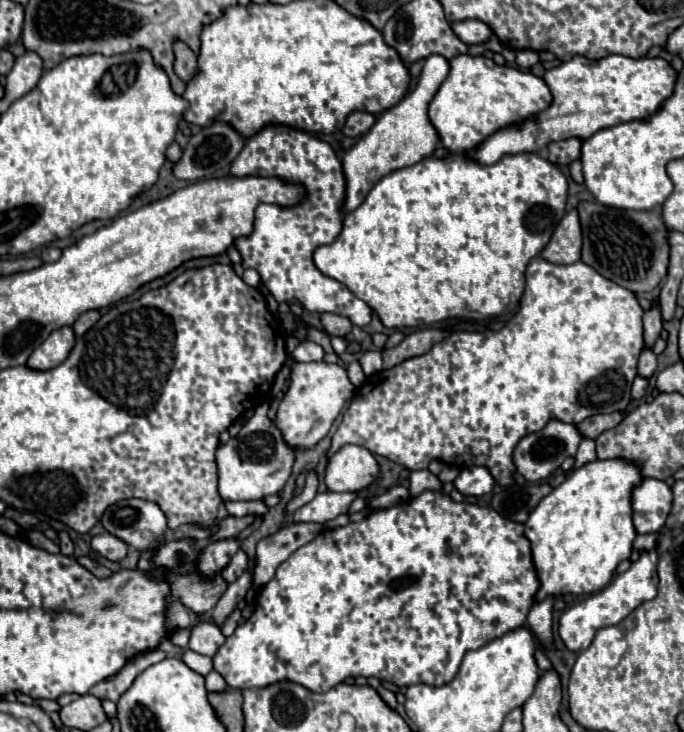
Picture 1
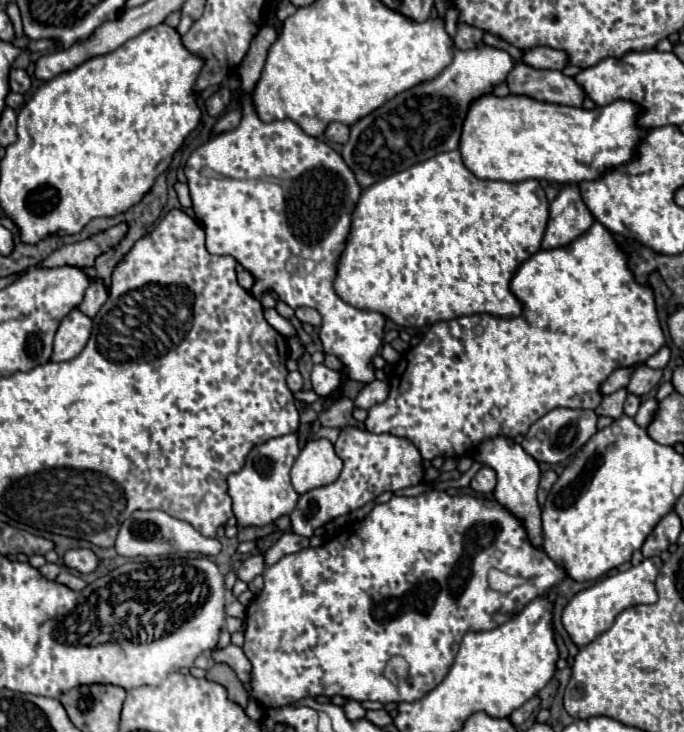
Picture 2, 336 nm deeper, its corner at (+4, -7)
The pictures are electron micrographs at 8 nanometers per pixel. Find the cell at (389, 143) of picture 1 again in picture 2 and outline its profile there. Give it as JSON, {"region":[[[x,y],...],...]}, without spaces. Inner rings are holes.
{"region":[[[483,45],[481,49],[455,51],[451,65],[439,77],[435,77],[433,81],[421,83],[409,91],[399,93],[397,97],[393,97],[391,101],[387,101],[385,105],[381,105],[379,109],[375,109],[367,117],[359,119],[355,125],[351,125],[351,137],[343,145],[341,157],[351,167],[351,171],[355,173],[359,187],[365,189],[365,187],[369,187],[369,185],[373,185],[373,183],[377,183],[377,181],[381,181],[393,173],[399,173],[401,169],[409,169],[415,163],[427,161],[429,157],[435,157],[437,153],[457,149],[459,135],[461,135],[461,123],[465,119],[469,103],[483,93],[491,93],[491,89],[495,85],[499,85],[507,79],[507,75],[511,73],[513,67],[515,67],[515,63],[511,65],[509,53],[505,53],[501,49],[487,47],[487,45]]]}

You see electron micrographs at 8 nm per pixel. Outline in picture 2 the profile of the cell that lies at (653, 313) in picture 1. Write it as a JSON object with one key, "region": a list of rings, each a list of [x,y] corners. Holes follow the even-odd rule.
{"region":[[[633,365],[633,367],[621,367],[621,369],[613,371],[613,373],[609,375],[609,379],[605,381],[605,385],[601,385],[601,393],[603,393],[603,395],[611,395],[611,393],[615,393],[617,389],[627,387],[627,383],[629,383],[629,379],[631,379],[631,375],[633,375],[635,369],[637,369],[637,365]]]}

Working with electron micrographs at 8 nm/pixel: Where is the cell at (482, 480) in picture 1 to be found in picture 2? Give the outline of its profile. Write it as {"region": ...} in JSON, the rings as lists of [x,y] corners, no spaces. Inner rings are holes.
{"region":[[[483,467],[473,479],[471,489],[477,493],[493,493],[495,489],[495,471],[491,467]]]}

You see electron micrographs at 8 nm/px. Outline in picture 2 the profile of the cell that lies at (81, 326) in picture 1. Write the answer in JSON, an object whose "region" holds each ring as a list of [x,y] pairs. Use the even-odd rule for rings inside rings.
{"region":[[[97,279],[93,285],[89,285],[89,289],[85,291],[85,299],[79,305],[79,311],[85,313],[87,317],[95,317],[99,313],[99,309],[103,307],[103,303],[107,301],[107,289],[103,287],[101,279]]]}

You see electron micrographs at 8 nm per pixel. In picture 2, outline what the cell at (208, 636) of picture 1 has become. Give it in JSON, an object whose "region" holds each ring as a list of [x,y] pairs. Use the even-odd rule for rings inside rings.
{"region":[[[227,645],[223,649],[213,649],[211,651],[211,659],[213,663],[227,663],[235,673],[237,677],[247,683],[249,681],[249,675],[251,675],[251,663],[249,659],[245,657],[243,649],[237,647],[237,645]]]}

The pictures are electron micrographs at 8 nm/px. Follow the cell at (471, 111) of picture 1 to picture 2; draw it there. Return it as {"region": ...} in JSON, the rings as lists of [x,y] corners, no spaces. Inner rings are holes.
{"region":[[[485,93],[471,101],[463,121],[459,153],[465,167],[479,179],[499,181],[555,181],[579,183],[601,177],[607,169],[631,161],[645,129],[635,125],[639,107],[631,101],[613,101],[591,111],[543,103],[527,95],[497,97]]]}

